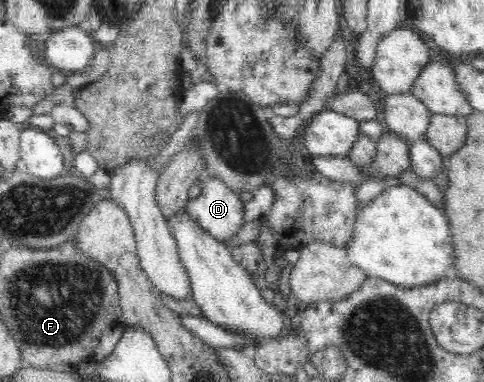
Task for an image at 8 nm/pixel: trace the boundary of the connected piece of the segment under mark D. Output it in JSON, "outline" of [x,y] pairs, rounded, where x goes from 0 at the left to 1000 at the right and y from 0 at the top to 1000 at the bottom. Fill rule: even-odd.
{"outline":[[[421,463],[415,474],[417,508],[390,521],[382,537],[382,558],[434,618],[446,620],[450,634],[465,636],[475,618],[492,613],[504,586],[504,537],[494,529],[490,508],[459,471],[442,463]]]}

